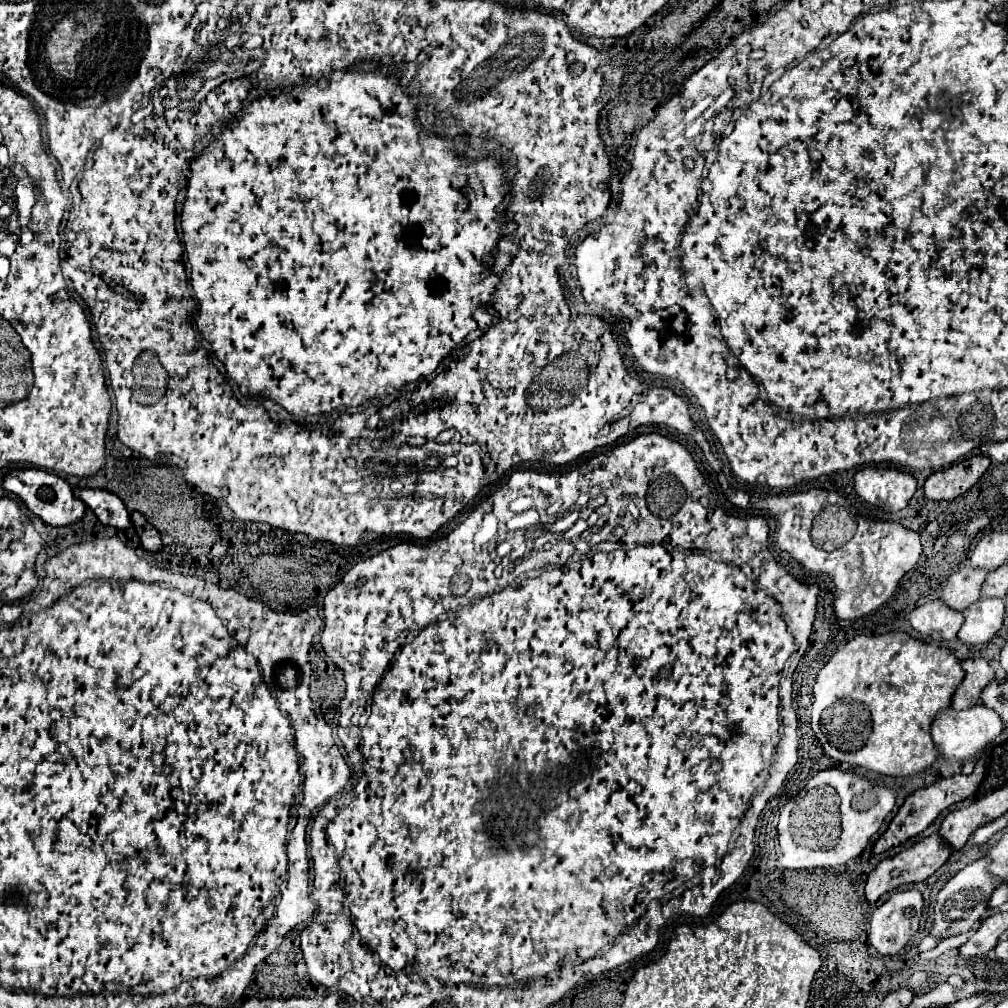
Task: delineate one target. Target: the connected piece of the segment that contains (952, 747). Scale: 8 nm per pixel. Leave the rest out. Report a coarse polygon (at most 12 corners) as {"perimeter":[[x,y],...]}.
{"perimeter":[[982,703],[940,711],[932,739],[946,757],[974,757],[1004,729]]}

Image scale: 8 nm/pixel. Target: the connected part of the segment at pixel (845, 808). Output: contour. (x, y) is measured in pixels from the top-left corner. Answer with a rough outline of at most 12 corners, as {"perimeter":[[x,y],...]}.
{"perimeter":[[824,769],[778,821],[786,869],[858,857],[896,793]]}

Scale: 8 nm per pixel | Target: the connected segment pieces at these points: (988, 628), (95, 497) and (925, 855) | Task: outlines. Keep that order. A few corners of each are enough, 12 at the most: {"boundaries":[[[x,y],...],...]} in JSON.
{"boundaries":[[[978,599],[964,611],[958,639],[990,641],[1004,619],[1002,599]],[[74,489],[100,523],[130,529],[126,505],[104,489]],[[938,833],[880,861],[866,881],[868,903],[928,879],[952,853]]]}

